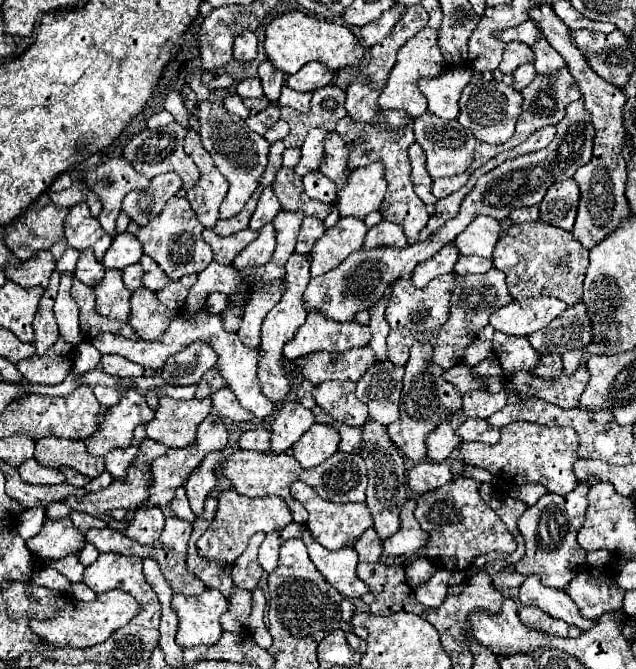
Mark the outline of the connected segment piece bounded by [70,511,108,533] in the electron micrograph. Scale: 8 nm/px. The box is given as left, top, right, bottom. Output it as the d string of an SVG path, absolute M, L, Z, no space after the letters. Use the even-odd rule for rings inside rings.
M72 511L72 513L70 513L70 519L72 519L72 525L74 525L76 529L80 529L80 533L86 533L86 531L92 528L104 529L104 527L108 527L108 523L106 523L104 519L90 517L90 515L78 513L78 511Z

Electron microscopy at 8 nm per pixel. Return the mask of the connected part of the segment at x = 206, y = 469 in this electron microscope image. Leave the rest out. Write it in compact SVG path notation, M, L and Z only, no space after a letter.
M214 451L212 455L204 457L204 461L196 467L196 471L192 471L190 479L186 481L184 489L188 491L188 499L194 515L200 515L206 495L216 487L216 469L220 467L222 461L224 461L224 453Z

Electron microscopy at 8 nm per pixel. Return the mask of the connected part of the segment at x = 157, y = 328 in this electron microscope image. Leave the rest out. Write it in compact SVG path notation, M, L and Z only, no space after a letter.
M144 287L132 293L130 307L132 307L132 313L128 323L142 339L148 339L148 341L162 339L168 325L179 315L178 310L166 308L156 299L154 291L148 291Z

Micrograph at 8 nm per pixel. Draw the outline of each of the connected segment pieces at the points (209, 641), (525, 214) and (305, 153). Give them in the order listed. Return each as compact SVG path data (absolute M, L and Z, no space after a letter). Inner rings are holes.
M206 589L198 597L174 595L172 609L178 613L178 635L180 647L214 645L222 635L220 617L228 609L228 599L216 589Z
M522 207L522 209L516 209L510 213L510 219L514 223L524 223L524 221L538 221L540 215L538 215L538 207Z
M320 129L308 131L308 137L302 145L302 159L294 167L296 175L304 177L308 173L320 171L320 165L324 159L324 141L326 141L326 131L320 131Z

